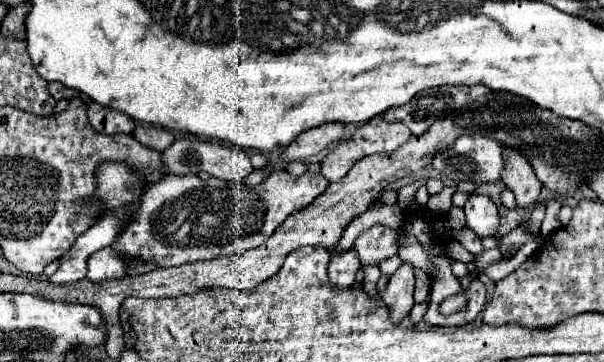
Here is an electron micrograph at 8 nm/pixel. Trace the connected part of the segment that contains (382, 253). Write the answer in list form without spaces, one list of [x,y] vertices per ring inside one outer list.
[[[375,226],[375,228],[363,232],[355,240],[353,250],[359,256],[361,266],[369,266],[369,264],[379,266],[381,260],[387,260],[387,258],[391,258],[391,256],[397,254],[397,250],[399,250],[397,240],[399,240],[397,230]]]

